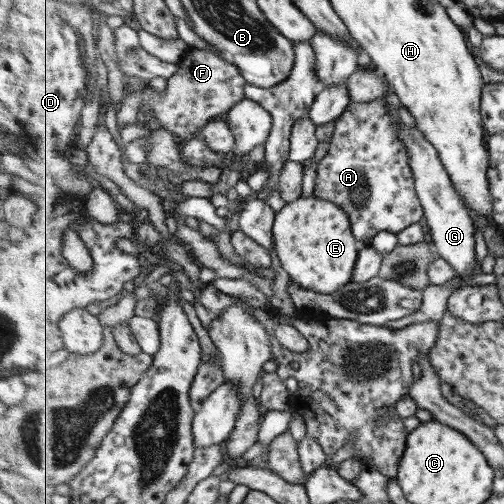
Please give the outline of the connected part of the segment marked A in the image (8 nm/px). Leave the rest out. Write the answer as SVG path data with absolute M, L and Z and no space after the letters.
M385 98L362 103L351 102L334 122L327 156L321 159L314 194L338 204L349 214L354 236L360 243L370 243L379 232L392 232L398 236L412 225L422 223L424 207L415 186L414 168L411 167L409 149L401 139L395 115L391 115Z

